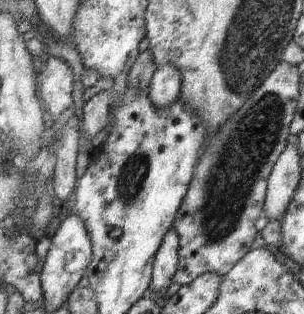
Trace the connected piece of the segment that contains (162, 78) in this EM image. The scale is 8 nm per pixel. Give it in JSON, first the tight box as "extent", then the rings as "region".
{"extent":[148,64,181,108],"region":[[[167,64],[158,67],[148,87],[149,101],[156,108],[170,107],[180,97],[181,84],[180,73],[175,66]]]}

